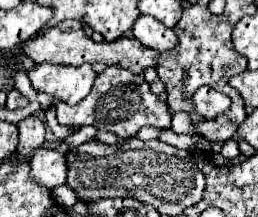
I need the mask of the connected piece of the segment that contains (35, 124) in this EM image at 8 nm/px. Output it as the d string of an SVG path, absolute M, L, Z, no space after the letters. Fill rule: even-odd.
M30 116L22 122L18 122L18 154L20 156L30 156L32 150L40 148L44 144L44 134L46 134L46 128L44 128L44 122L38 118L38 116Z

